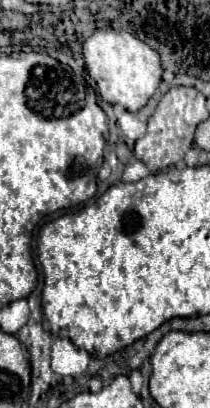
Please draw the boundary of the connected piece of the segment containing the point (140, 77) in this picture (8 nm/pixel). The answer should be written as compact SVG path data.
M96 30L82 46L86 70L96 82L100 98L108 104L120 104L128 112L140 112L162 82L162 64L156 50L152 50L142 40L134 38L130 32L116 30Z

